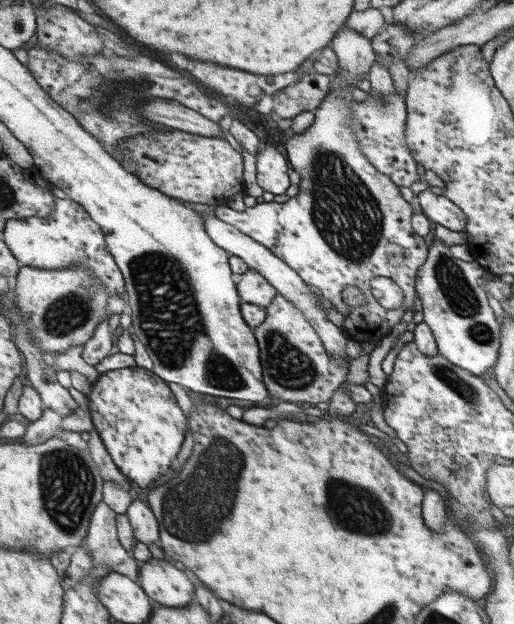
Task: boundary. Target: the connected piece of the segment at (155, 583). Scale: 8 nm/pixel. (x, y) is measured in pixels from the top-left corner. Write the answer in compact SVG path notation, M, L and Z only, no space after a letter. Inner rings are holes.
M152 558L141 567L142 586L150 596L166 606L188 606L196 596L196 586L190 576L174 564Z

